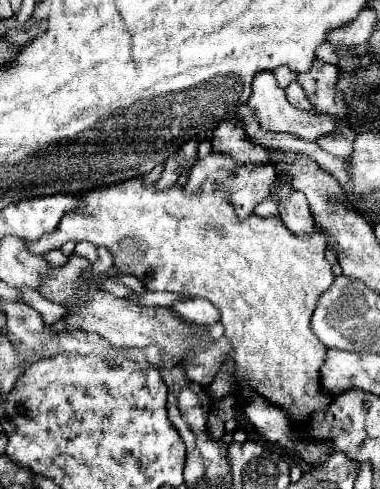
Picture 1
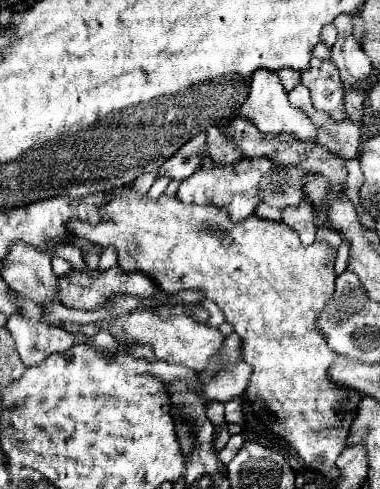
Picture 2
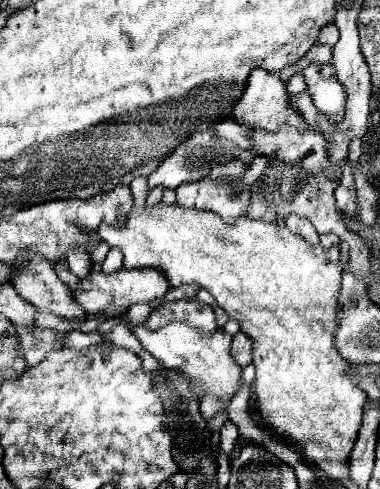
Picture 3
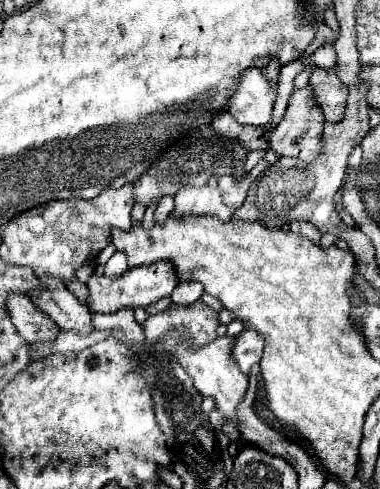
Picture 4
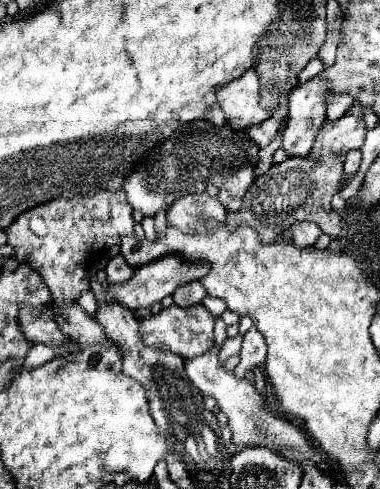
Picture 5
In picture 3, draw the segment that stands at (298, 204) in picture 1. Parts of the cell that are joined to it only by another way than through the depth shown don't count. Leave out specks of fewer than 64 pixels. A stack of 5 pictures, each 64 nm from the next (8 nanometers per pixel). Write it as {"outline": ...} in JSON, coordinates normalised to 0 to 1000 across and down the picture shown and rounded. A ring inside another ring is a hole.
{"outline":[[[763,438],[763,442],[753,446],[753,462],[758,462],[768,474],[789,479],[811,499],[837,499],[837,474],[832,474],[832,466],[821,466],[821,454],[816,454],[811,446],[784,442],[784,438]]]}

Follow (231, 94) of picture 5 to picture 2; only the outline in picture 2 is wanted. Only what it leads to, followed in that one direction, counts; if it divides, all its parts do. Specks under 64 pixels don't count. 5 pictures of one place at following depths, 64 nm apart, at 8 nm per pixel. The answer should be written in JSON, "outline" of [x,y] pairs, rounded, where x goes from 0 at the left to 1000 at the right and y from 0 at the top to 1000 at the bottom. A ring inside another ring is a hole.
{"outline":[[[684,143],[663,151],[658,188],[647,209],[632,217],[632,237],[653,241],[689,274],[774,274],[784,286],[832,286],[837,274],[832,254],[795,225],[763,217],[753,184],[742,180],[726,147],[711,143]]]}

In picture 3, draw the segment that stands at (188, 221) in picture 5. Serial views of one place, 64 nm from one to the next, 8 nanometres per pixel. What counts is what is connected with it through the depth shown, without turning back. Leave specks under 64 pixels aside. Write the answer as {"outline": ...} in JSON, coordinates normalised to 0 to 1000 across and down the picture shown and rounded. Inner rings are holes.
{"outline":[[[674,319],[658,335],[647,335],[642,344],[642,356],[632,364],[605,364],[605,360],[589,360],[579,368],[558,368],[553,360],[537,360],[532,368],[521,372],[489,372],[489,376],[474,376],[463,384],[463,413],[474,421],[489,421],[489,425],[526,425],[526,429],[558,429],[568,438],[584,442],[589,454],[600,458],[616,458],[632,442],[647,438],[653,421],[663,417],[663,380],[668,372],[684,364],[684,356],[700,348],[705,339],[705,323],[700,319]]]}

